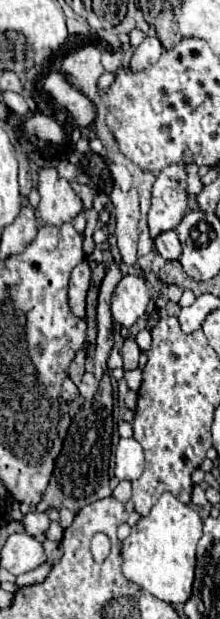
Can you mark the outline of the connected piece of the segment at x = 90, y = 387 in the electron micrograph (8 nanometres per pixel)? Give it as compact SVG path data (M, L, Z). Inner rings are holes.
M87 368L87 372L83 374L83 380L79 384L79 392L85 400L91 400L97 392L97 382L95 382L95 376L93 376L93 368Z

